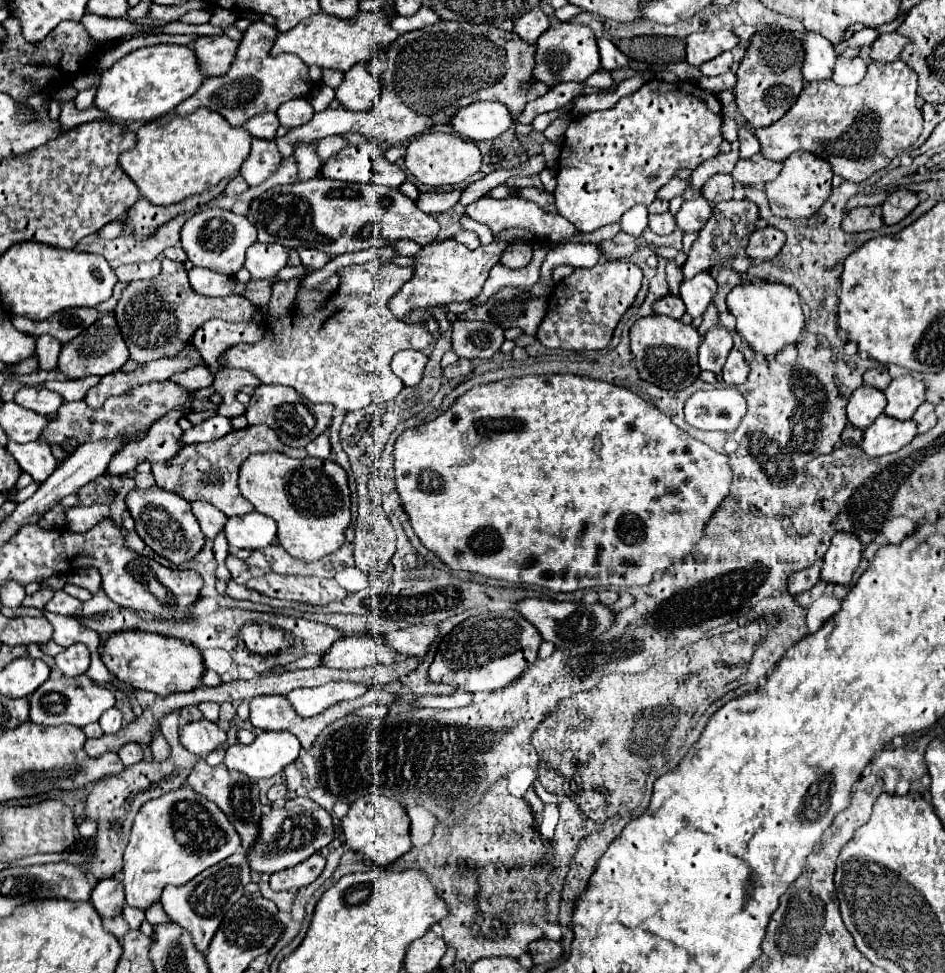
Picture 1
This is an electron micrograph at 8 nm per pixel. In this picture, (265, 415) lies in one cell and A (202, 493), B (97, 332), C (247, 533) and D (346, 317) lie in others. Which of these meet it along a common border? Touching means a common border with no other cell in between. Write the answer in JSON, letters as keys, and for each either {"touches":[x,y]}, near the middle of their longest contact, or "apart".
{"A":{"touches":[277,435]},"B":"apart","C":"apart","D":{"touches":[299,393]}}

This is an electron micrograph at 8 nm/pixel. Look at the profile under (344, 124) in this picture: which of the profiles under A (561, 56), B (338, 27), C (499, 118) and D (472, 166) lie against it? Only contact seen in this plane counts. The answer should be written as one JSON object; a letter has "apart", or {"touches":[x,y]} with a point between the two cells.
{"A":{"touches":[535,67]},"B":{"touches":[381,49]},"C":{"touches":[488,101]},"D":{"touches":[416,136]}}

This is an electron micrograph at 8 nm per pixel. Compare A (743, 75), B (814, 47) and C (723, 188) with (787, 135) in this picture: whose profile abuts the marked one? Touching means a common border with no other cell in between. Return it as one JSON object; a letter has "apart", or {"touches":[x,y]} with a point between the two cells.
{"A":{"touches":[785,113]},"B":{"touches":[817,80]},"C":"apart"}

